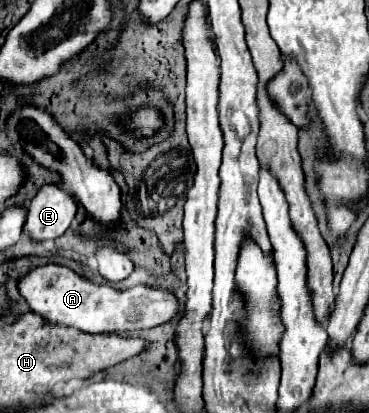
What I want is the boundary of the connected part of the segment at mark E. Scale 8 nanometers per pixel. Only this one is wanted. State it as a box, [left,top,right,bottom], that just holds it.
[26,185,76,239]

